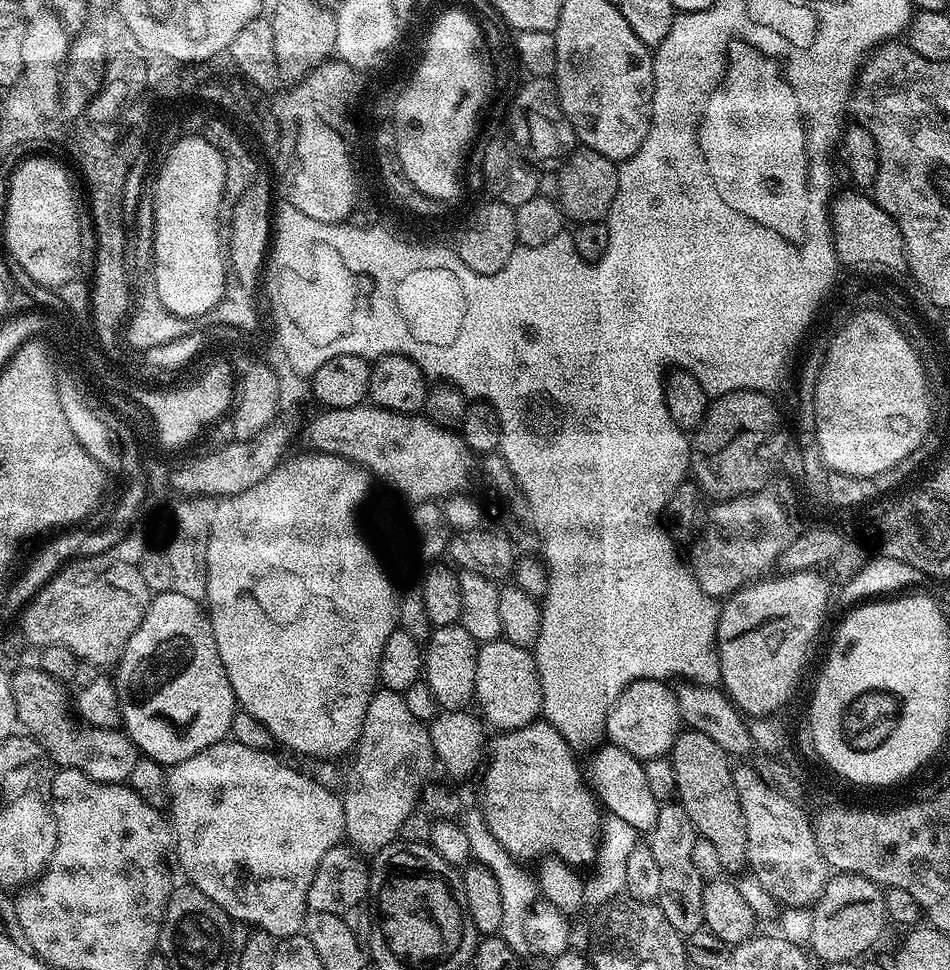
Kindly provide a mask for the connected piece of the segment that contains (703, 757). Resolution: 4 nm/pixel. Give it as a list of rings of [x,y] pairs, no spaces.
[[[691,730],[681,731],[672,747],[670,759],[674,768],[675,795],[679,804],[686,810],[697,833],[703,839],[714,842],[714,850],[722,861],[724,872],[739,873],[748,862],[748,839],[746,818],[742,814],[736,789],[733,761],[722,750],[722,746],[718,746],[718,742],[706,738],[706,734]]]

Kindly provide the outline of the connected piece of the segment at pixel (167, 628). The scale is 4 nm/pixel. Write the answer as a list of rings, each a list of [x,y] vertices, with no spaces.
[[[170,591],[158,592],[153,595],[151,602],[148,603],[146,614],[138,626],[138,630],[134,630],[134,634],[130,634],[130,638],[124,647],[124,653],[120,655],[120,659],[115,665],[114,683],[118,694],[118,702],[120,703],[120,719],[123,731],[127,732],[128,737],[136,743],[137,749],[147,759],[157,760],[158,763],[165,766],[186,762],[186,758],[194,758],[194,754],[220,743],[232,731],[232,719],[236,711],[238,711],[238,705],[234,690],[230,686],[230,678],[226,678],[226,666],[222,666],[222,658],[218,654],[218,642],[214,642],[212,621],[208,619],[208,613],[202,607],[201,601],[194,598],[186,598],[186,594]]]

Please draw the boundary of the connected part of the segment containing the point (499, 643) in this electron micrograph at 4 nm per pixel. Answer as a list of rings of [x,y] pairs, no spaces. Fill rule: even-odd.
[[[503,638],[491,640],[489,644],[479,645],[476,661],[474,700],[477,705],[480,703],[479,715],[489,725],[492,723],[496,730],[511,730],[533,723],[541,715],[540,675],[536,669],[536,657],[529,649],[514,646]]]

